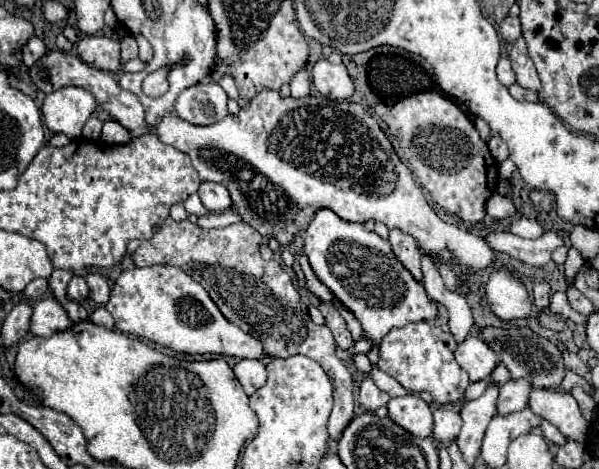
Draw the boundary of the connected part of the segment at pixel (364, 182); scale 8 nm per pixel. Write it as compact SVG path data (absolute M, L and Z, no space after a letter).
M61 50L45 54L31 70L31 80L35 86L49 94L63 86L79 86L89 90L97 104L109 112L109 116L123 124L131 138L139 138L143 134L155 134L161 142L185 152L191 158L193 168L199 172L201 180L211 180L225 184L225 188L231 194L231 210L241 216L241 222L255 228L263 238L275 238L281 246L289 246L301 230L307 230L307 224L311 224L311 216L319 208L331 208L341 220L347 222L365 222L365 220L379 220L387 228L399 228L407 234L411 234L421 252L427 252L437 260L437 252L443 248L449 248L453 258L471 270L487 268L493 260L493 248L477 234L461 230L457 226L451 226L443 222L433 208L427 204L419 184L415 182L411 170L407 164L395 154L391 142L387 140L385 132L381 130L379 122L365 112L365 108L357 102L349 100L329 100L323 96L305 96L305 98L283 98L279 90L263 90L259 96L255 96L245 108L239 110L237 116L227 114L223 120L211 124L211 126L195 126L185 120L181 120L177 114L169 112L161 118L161 122L149 124L145 120L143 106L139 104L139 98L133 92L123 90L117 80L111 78L109 72L101 72L85 62L81 62L75 54L65 54Z

